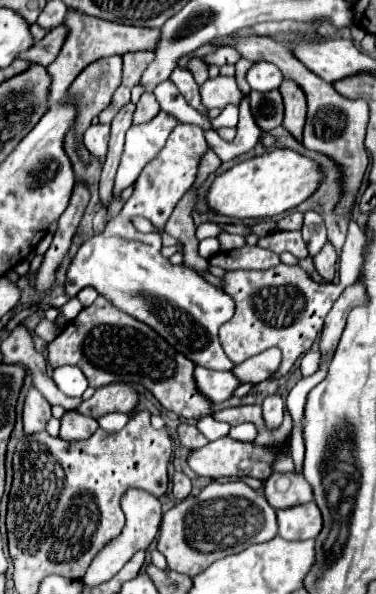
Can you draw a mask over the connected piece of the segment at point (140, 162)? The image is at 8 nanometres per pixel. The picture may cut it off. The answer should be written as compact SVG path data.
M160 110L150 122L132 126L126 132L126 146L114 182L114 196L136 182L142 168L160 152L160 148L164 148L176 124L176 116Z

